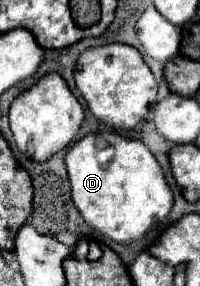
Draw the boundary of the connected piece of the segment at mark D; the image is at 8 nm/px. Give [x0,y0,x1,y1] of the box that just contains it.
[65,131,173,243]

